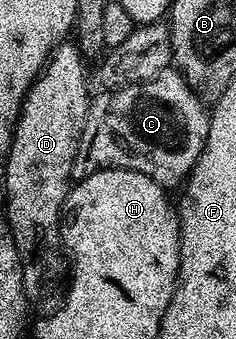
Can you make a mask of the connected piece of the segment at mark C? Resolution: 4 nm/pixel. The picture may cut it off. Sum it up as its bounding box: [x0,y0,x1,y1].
[73,70,210,190]

